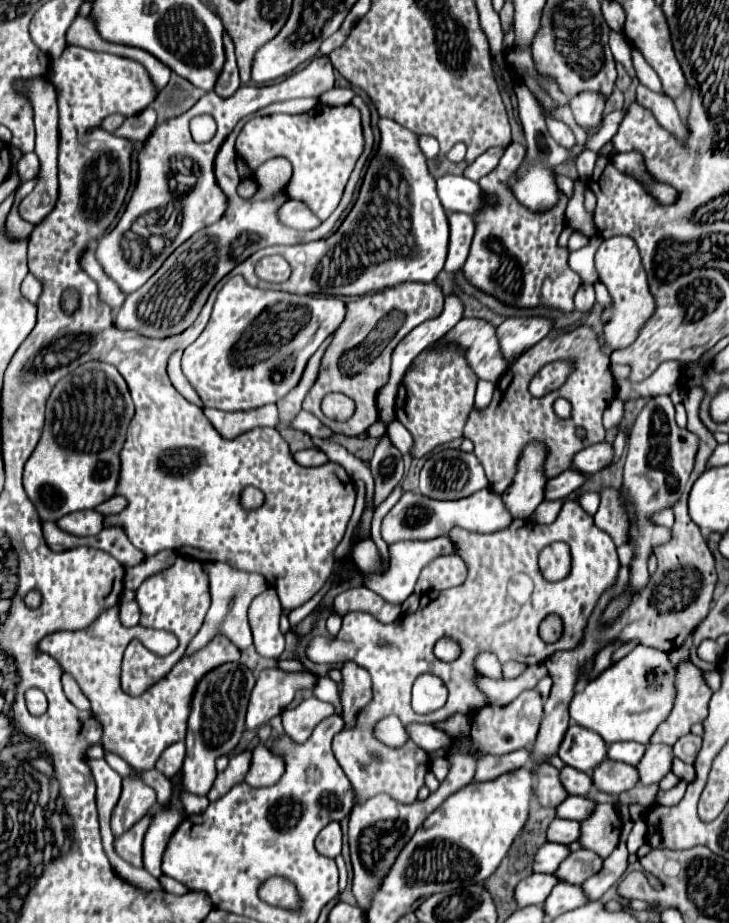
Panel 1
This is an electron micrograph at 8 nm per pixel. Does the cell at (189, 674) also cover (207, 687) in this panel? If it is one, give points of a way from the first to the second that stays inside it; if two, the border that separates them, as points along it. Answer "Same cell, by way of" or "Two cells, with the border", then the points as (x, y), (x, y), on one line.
Two cells, with the border (184, 741), (187, 732), (187, 719), (190, 715), (190, 702), (197, 683), (209, 671), (223, 663), (240, 662)

